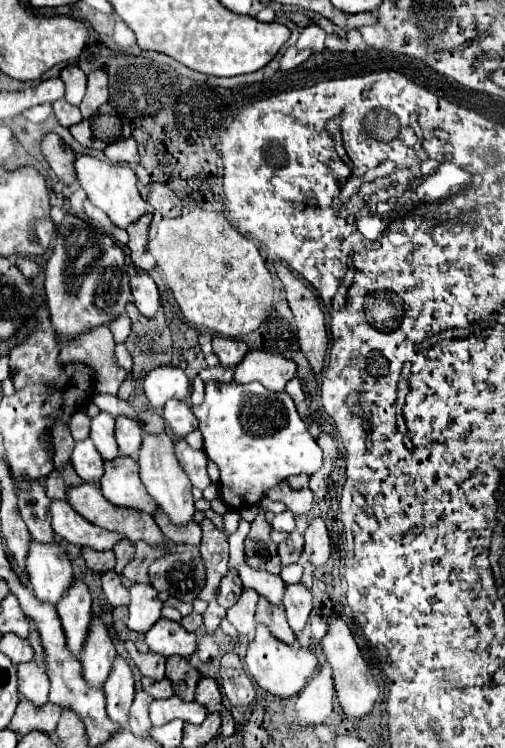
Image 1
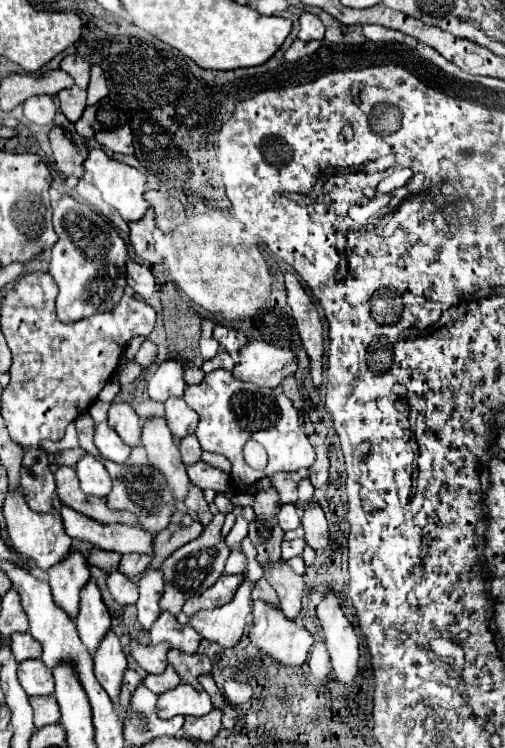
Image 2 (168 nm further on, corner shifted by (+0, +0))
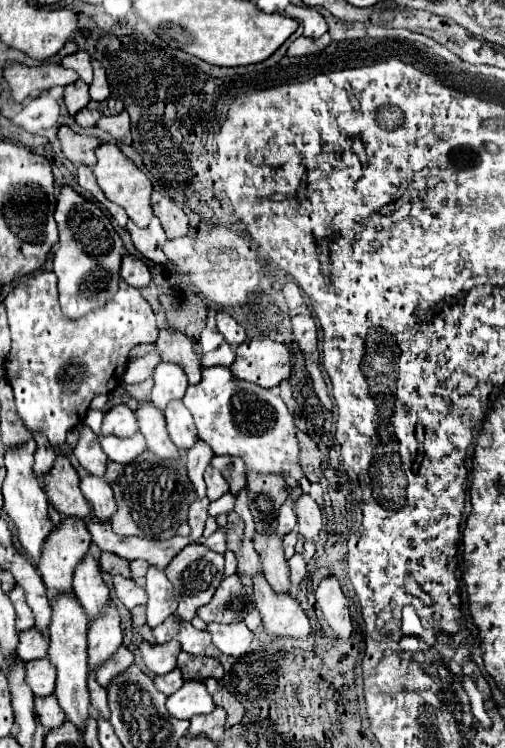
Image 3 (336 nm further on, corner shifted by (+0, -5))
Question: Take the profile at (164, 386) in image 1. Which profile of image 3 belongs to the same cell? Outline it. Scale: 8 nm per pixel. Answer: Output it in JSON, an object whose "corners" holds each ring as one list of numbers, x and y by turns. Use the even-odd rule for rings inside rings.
{"corners":[[160,362,154,370,154,388,152,388,150,402,158,410,164,410,168,402,182,400,186,388,188,388,188,380,182,368,178,364]]}

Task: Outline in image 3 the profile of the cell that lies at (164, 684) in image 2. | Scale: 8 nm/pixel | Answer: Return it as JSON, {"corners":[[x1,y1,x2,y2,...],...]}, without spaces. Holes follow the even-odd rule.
{"corners":[[174,668,172,672,168,672,168,674,164,674,164,676,156,676,156,678,154,678,154,684,156,684,156,688,158,688,162,694,170,696,170,694,174,694,174,692,184,684,182,672,180,672,178,668]]}

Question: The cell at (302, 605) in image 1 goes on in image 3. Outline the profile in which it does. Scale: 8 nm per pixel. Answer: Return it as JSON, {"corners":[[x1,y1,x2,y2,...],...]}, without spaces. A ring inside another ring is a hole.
{"corners":[[256,534,254,536,254,550,260,556,264,576,268,584,278,594,292,594,292,582,290,582,290,568,284,558,282,548,282,536,278,534]]}

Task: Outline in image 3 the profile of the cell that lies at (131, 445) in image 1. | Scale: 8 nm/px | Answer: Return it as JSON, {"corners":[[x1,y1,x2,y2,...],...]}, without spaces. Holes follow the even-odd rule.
{"corners":[[118,404,106,412,104,422,102,422,102,434,114,434,118,438,128,438,128,436,134,436,136,432,138,432,136,414,128,406]]}

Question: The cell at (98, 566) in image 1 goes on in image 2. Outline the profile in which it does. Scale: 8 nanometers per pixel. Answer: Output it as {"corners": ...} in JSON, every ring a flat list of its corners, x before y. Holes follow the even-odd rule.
{"corners":[[92,549,90,555,88,555,88,563,106,571,106,573,112,573,118,569,118,561,120,561,120,555,114,553,114,551,104,551,104,549]]}

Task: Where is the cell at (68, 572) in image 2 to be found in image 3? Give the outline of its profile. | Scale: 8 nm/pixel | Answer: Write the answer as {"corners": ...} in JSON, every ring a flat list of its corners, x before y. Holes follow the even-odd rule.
{"corners":[[66,518,46,540,44,544,44,552,42,558,38,560,38,570,40,576,44,580,46,588,52,588,56,594,68,594,72,590,72,576,74,576,74,568,84,560,84,556,88,554,90,548,90,532,86,530,86,522,84,520,76,520,76,518]]}

